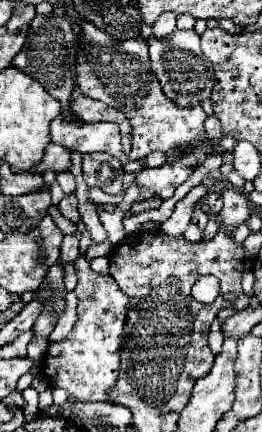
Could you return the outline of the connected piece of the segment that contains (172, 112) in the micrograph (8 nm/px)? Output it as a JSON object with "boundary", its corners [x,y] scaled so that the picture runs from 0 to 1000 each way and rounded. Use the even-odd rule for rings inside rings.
{"boundary":[[[313,49],[305,67],[290,118],[290,201],[313,211],[313,220],[427,243],[481,266],[504,289],[496,373],[542,368],[580,350],[634,354],[664,340],[725,345],[786,317],[786,262],[763,243],[733,252],[687,252],[679,243],[656,243],[641,225],[626,225],[626,211],[573,160],[565,100],[542,81],[504,90],[443,90],[389,67],[366,67],[351,49]]]}

